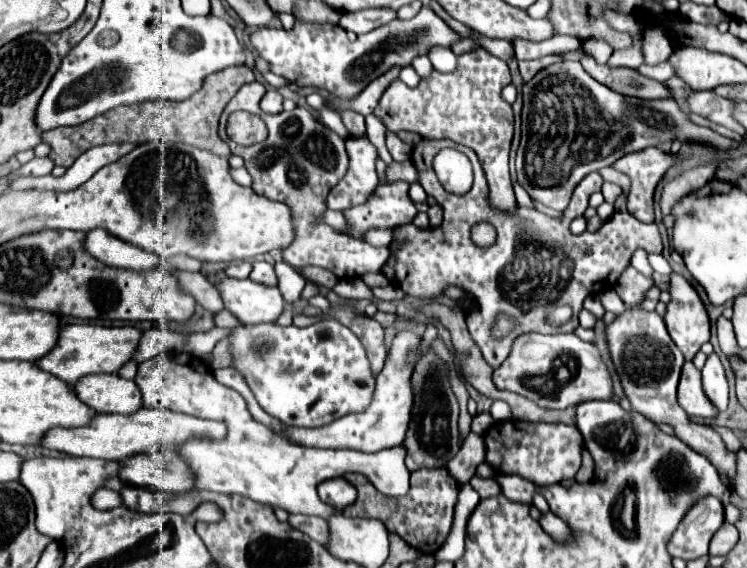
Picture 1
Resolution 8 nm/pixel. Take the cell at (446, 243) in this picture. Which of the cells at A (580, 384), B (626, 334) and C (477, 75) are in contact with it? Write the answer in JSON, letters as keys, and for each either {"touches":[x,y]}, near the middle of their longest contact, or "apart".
{"A":{"touches":[527,333]},"B":{"touches":[619,275]},"C":{"touches":[482,169]}}

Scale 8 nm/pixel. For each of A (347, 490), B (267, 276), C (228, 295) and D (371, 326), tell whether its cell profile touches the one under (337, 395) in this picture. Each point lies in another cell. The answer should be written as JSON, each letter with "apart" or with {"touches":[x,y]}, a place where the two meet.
{"A":"apart","B":"apart","C":{"touches":[257,323]},"D":{"touches":[358,339]}}

